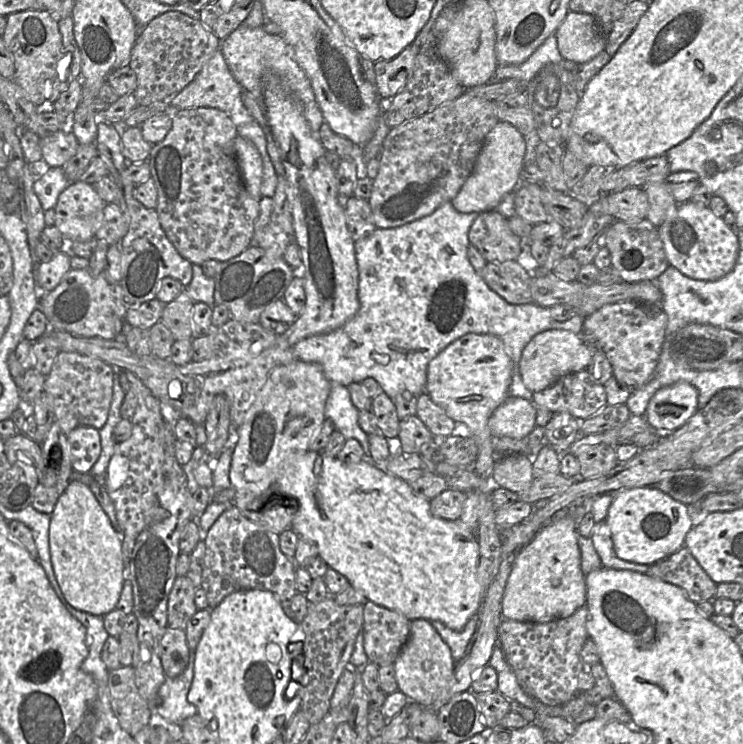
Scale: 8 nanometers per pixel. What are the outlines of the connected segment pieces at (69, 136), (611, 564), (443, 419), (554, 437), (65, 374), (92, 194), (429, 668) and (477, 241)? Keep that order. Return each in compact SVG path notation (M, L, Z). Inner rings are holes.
M59 130L40 139L43 159L50 167L63 168L67 161L75 155L80 143L75 134Z
M605 520L594 524L590 539L597 555L601 559L603 567L617 570L632 570L640 573L646 573L649 569L649 565L625 561L615 554L611 532Z
M426 392L418 396L416 416L433 436L437 436L437 443L440 439L451 436L456 428L456 423L447 416L440 406L433 402Z
M553 412L545 426L547 445L551 445L557 453L565 451L578 439L581 421L567 412Z
M59 352L44 382L44 392L52 399L54 418L68 435L79 426L101 429L108 418L113 395L112 365L77 352Z
M71 182L55 205L55 226L67 240L87 241L99 229L106 204L93 185Z
M415 619L410 623L409 638L394 661L398 690L410 701L431 705L452 681L455 661L450 647L444 642L430 621Z
M496 210L477 216L469 229L468 239L487 262L526 259L524 240L512 232L508 218Z

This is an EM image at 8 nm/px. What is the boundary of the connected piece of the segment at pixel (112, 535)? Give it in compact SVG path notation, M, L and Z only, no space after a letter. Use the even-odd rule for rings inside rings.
M70 481L51 513L50 558L58 585L77 610L104 616L116 609L125 579L122 534L118 534L90 487Z

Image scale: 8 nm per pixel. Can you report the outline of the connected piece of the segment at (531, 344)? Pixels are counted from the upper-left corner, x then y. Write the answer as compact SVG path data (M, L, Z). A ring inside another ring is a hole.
M551 329L536 334L525 346L520 358L520 375L531 392L542 391L565 375L585 370L591 361L591 350L582 336L569 330Z

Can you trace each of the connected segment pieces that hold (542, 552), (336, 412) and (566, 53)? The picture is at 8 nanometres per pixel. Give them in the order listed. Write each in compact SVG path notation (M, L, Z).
M567 515L543 527L515 556L502 598L503 619L546 623L566 618L586 604L577 519Z
M331 382L325 417L333 422L335 429L341 432L346 440L356 439L360 444L366 443L368 435L359 425L359 410L352 402L347 386Z
M569 11L555 31L557 47L566 61L589 62L605 50L606 35L590 14Z

